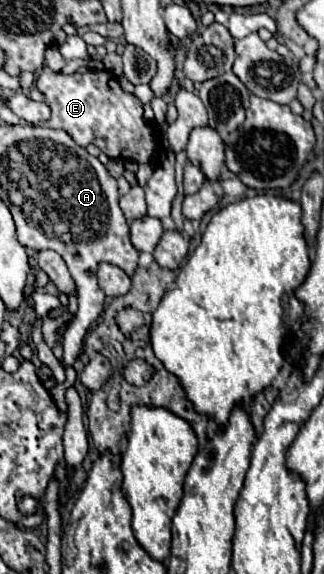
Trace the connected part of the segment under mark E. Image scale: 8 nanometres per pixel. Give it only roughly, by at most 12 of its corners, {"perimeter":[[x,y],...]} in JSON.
{"perimeter":[[44,65],[36,89],[80,147],[150,163],[158,127],[112,73]]}

